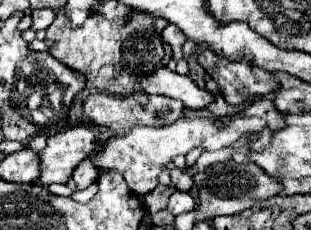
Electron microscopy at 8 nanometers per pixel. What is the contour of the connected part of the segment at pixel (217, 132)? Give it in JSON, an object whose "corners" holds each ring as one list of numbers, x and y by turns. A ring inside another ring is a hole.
{"corners":[[184,115,178,121,174,121,172,125,164,125,164,127,134,127,132,131,128,131,122,137,112,137,102,153,96,157,94,165,102,167,102,169,114,169,120,171,128,183,128,187,136,193,136,195,148,195,156,185,158,185,158,175,162,173,162,169,178,155,188,155,192,149,200,147,202,151,218,151,224,149,228,145,234,145,240,137,252,135,252,133,260,133,266,127,266,119,262,117,230,117,230,119,222,119,222,117,212,117,212,115],[216,121,220,121,222,125,218,127]]}

